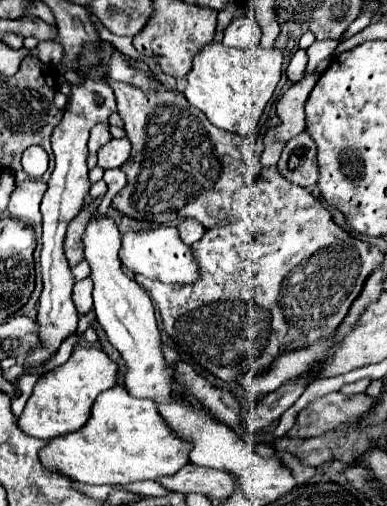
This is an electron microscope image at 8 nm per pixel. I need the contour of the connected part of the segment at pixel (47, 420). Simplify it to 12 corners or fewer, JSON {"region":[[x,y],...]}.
{"region":[[81,347],[33,387],[25,435],[79,431],[117,365]]}

